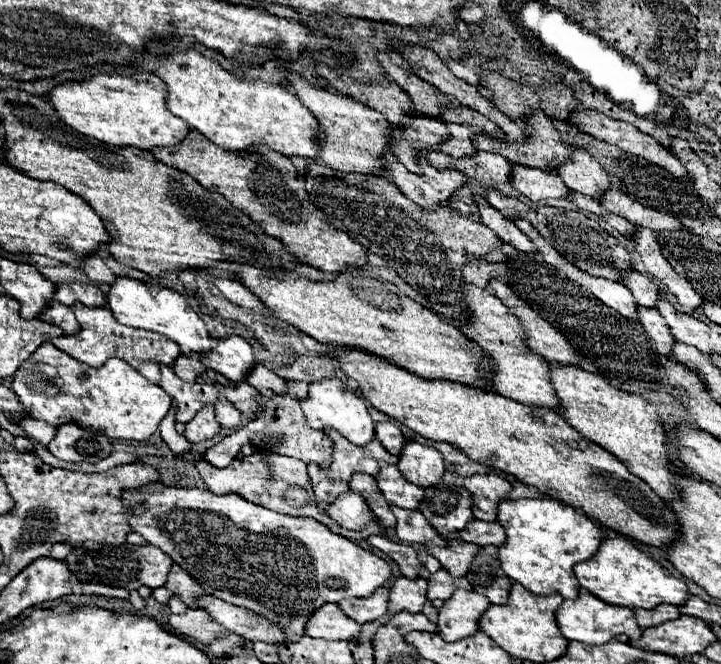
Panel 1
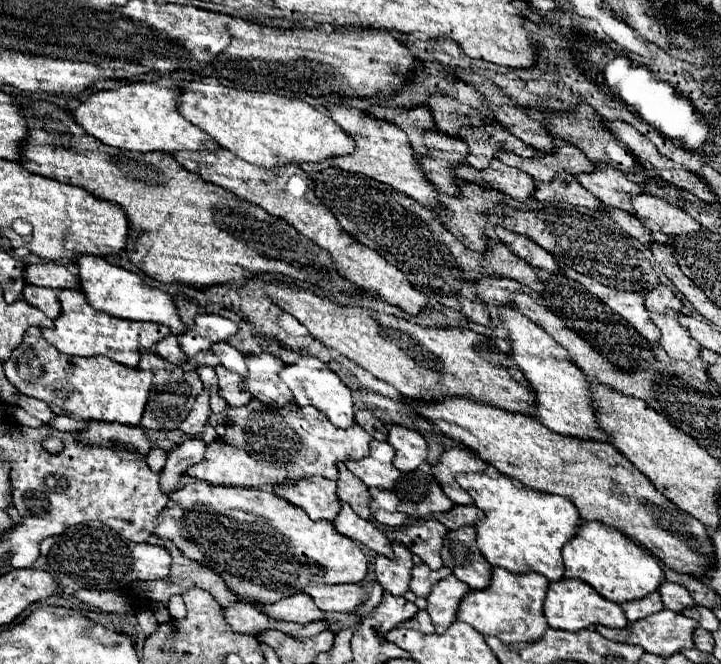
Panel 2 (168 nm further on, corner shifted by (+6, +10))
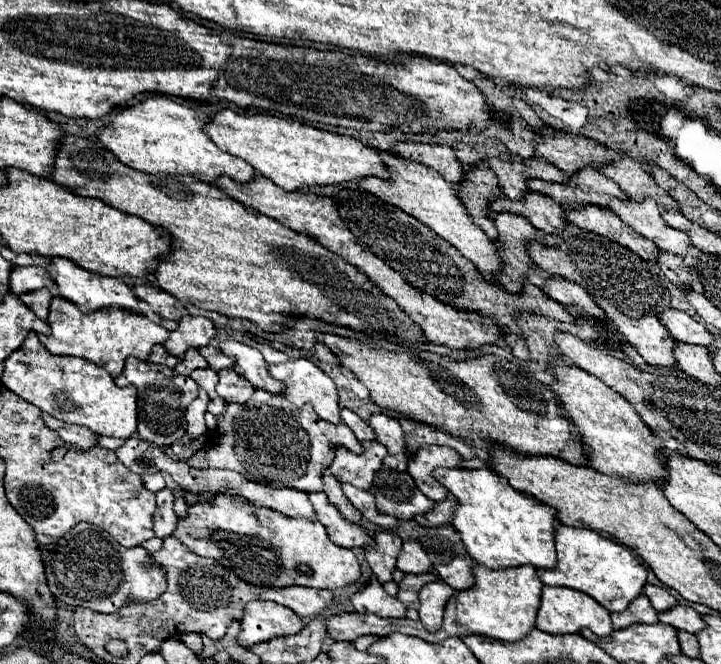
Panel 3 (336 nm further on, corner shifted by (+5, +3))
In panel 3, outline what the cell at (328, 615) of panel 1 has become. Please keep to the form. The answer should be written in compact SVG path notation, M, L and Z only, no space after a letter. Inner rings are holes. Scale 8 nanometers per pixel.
M256 600L246 604L240 626L242 630L238 634L238 644L248 648L262 640L298 634L304 622L286 606Z

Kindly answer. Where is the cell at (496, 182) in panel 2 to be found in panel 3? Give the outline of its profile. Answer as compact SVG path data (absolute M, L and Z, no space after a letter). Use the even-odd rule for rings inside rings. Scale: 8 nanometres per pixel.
M528 192L524 196L524 200L518 200L518 202L512 202L510 198L502 196L502 198L494 200L490 204L490 208L492 208L492 212L510 212L510 214L524 216L536 228L540 228L548 234L562 232L568 224L566 216L564 216L564 208L558 202L550 200L548 196L542 196L536 192Z

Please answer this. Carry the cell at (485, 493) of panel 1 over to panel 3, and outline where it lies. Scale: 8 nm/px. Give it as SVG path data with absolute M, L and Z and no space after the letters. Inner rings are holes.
M420 446L416 454L410 456L408 474L414 476L414 482L418 484L420 492L424 492L430 500L442 502L446 498L446 488L434 480L432 470L434 468L460 468L462 458L446 446Z

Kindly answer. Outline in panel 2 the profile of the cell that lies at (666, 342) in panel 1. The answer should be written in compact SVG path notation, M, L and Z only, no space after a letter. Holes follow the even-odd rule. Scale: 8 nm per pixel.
M649 313L649 315L661 331L659 345L667 351L669 357L683 359L683 361L693 361L699 357L701 345L689 337L689 333L679 325L675 317L669 317L663 313Z

